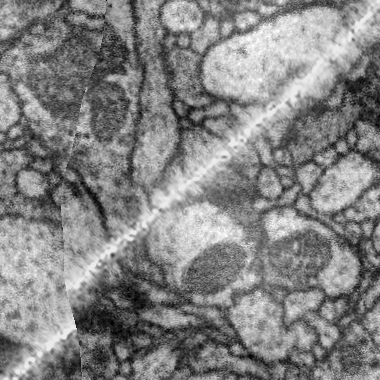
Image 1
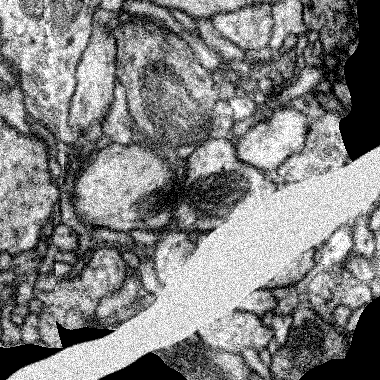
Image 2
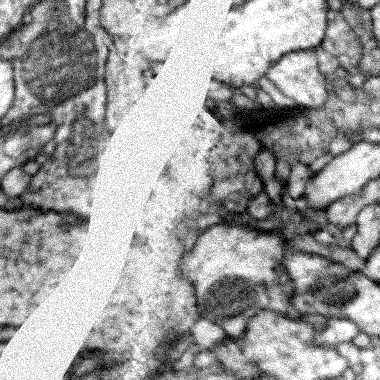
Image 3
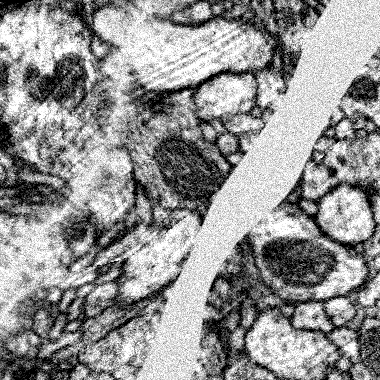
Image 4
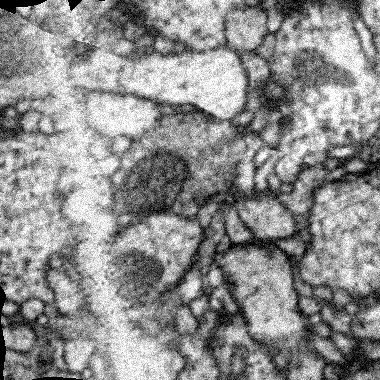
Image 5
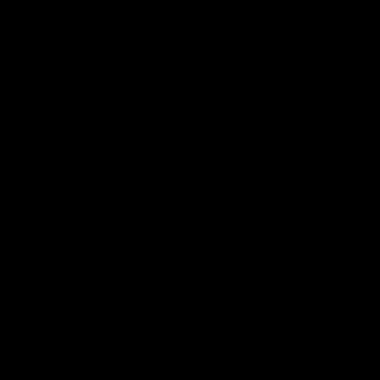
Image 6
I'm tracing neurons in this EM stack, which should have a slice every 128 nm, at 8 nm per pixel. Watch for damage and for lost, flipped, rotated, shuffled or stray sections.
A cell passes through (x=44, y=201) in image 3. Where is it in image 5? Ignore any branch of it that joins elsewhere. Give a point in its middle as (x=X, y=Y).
(x=328, y=95)

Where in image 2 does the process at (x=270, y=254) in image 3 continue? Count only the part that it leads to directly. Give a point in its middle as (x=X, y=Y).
(x=127, y=189)

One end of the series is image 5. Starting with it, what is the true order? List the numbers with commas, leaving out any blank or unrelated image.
5, 4, 2, 1, 3

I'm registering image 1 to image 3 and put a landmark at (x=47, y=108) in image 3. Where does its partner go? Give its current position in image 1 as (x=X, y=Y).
(x=63, y=114)

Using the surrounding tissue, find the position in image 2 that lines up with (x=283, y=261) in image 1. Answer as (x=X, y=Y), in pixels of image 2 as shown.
(x=211, y=198)

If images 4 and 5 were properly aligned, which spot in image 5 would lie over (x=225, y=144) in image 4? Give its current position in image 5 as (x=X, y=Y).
(x=113, y=151)

